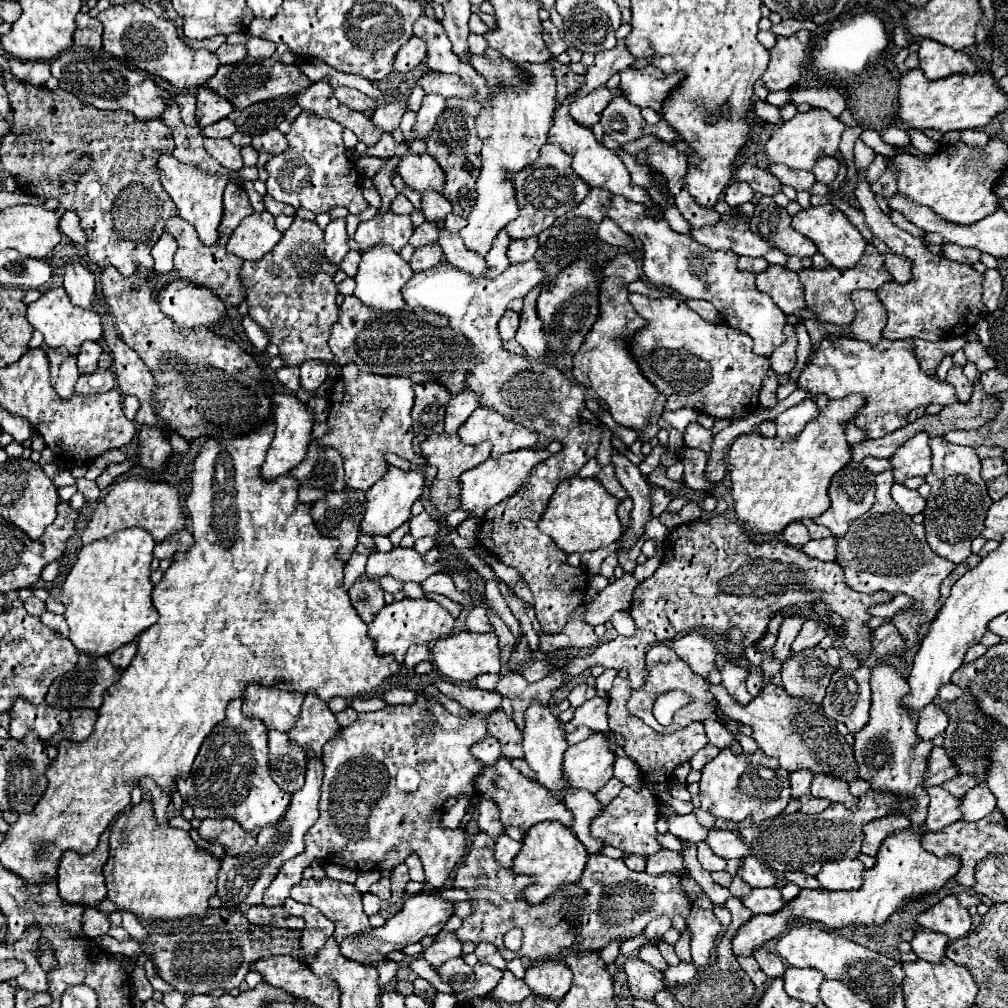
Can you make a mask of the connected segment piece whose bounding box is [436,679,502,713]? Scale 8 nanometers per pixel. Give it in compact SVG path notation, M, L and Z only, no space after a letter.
M438 679L436 687L450 699L456 699L462 707L466 707L472 713L492 713L500 707L502 699L498 691L482 691L468 685L452 685L450 681L444 679Z

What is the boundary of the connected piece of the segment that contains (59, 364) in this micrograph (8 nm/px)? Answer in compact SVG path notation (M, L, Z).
M44 347L44 351L50 359L50 381L54 391L60 399L70 399L74 395L74 383L80 375L76 371L76 359L70 357L64 349L52 351L50 347Z

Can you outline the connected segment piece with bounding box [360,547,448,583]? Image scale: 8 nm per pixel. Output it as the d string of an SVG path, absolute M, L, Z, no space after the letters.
M396 547L388 553L380 553L380 551L370 553L366 573L360 579L378 581L380 577L390 575L398 581L416 581L416 583L420 583L436 571L440 571L440 573L448 571L448 567L444 567L444 561L424 565L422 555L418 555L414 549Z

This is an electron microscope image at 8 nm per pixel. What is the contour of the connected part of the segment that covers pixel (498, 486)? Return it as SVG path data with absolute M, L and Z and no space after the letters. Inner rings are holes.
M552 441L546 449L530 447L530 449L522 449L522 451L510 451L508 455L502 455L500 459L488 459L480 467L462 473L460 481L458 481L460 483L460 509L468 511L470 517L482 517L490 507L508 499L526 481L532 465L544 461L548 457L548 453L554 455L560 449L562 449L562 445L558 441Z

